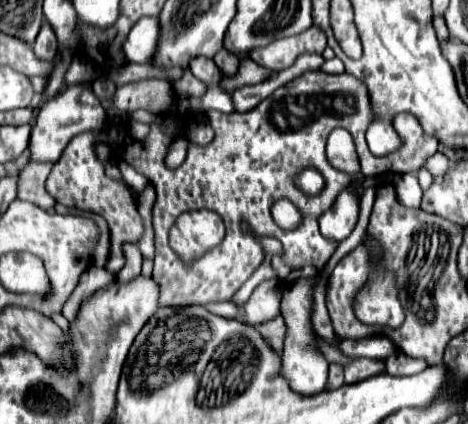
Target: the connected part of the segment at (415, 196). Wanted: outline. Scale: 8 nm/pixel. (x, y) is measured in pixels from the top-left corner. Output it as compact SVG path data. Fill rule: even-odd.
M399 174L399 176L395 176L393 186L395 186L397 202L401 206L405 206L405 208L419 208L423 190L421 190L415 174Z

